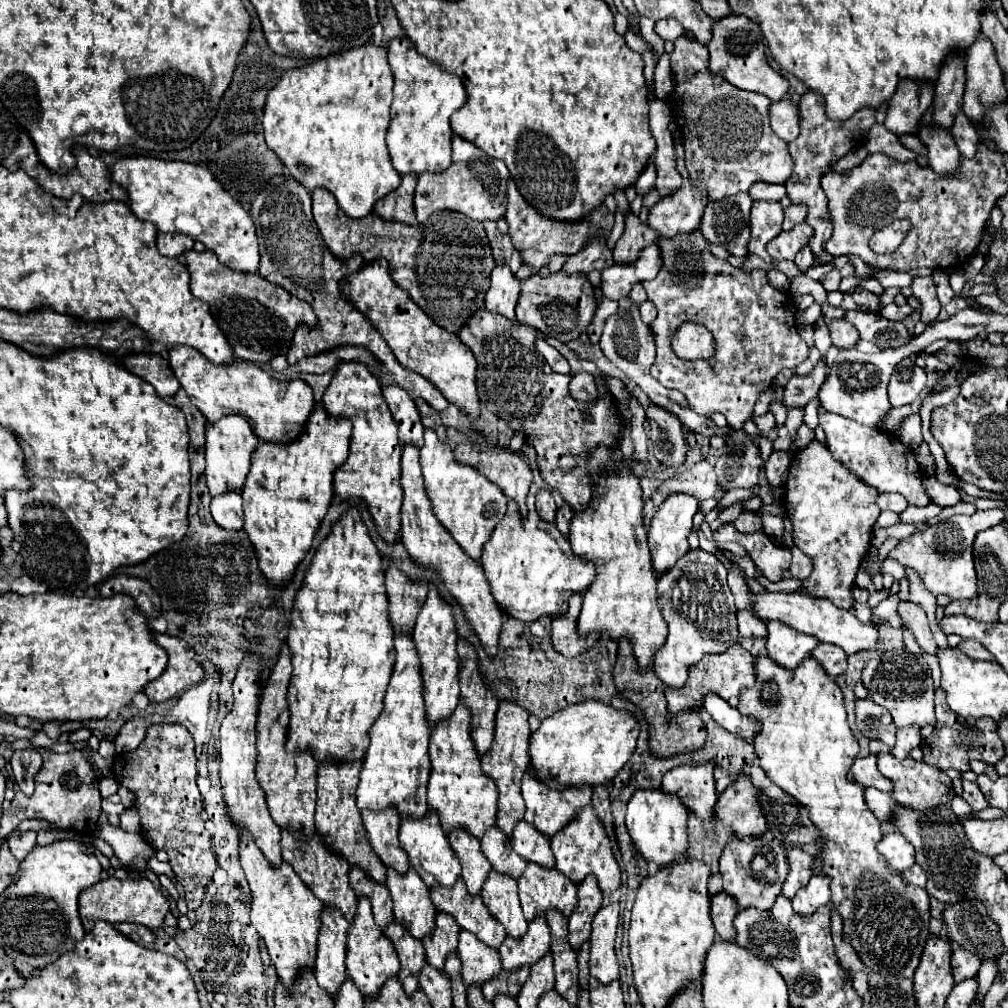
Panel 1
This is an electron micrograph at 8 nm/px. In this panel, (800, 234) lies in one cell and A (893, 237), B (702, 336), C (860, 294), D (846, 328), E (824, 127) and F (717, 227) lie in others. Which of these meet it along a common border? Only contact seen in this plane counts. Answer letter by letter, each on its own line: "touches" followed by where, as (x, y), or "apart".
A: apart
B: apart
C: apart
D: apart
E: touches (812, 230)
F: apart

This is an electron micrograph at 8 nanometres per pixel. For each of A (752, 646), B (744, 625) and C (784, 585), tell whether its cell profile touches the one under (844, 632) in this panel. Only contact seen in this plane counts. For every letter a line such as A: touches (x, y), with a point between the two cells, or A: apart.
A: apart
B: touches (757, 617)
C: touches (782, 591)

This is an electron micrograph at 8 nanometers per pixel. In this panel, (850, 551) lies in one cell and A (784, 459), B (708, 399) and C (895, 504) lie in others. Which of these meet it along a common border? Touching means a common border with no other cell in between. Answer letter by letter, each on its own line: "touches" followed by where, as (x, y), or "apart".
A: touches (788, 471)
B: apart
C: touches (876, 503)

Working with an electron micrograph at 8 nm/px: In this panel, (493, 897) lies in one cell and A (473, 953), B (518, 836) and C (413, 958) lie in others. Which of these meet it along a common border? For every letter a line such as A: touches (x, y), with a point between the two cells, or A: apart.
A: apart
B: apart
C: apart

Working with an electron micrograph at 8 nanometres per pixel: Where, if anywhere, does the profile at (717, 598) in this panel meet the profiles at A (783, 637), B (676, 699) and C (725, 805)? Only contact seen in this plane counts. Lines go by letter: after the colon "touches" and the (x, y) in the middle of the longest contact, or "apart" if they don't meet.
A: apart
B: touches (697, 663)
C: apart

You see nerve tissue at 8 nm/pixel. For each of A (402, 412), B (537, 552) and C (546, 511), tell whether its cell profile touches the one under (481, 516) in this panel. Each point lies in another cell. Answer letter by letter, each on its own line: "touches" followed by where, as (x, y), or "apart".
A: touches (423, 439)
B: touches (493, 530)
C: apart

